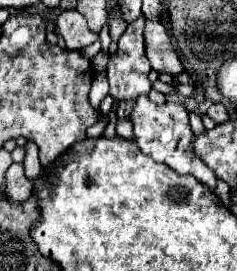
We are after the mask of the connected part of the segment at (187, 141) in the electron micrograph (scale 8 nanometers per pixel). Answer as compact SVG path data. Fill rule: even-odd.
M140 95L136 99L136 105L134 105L132 113L130 113L130 121L134 125L136 143L146 155L150 155L158 163L164 163L164 165L172 167L180 175L186 175L186 173L194 175L198 181L202 181L210 189L216 187L214 171L192 149L194 133L192 133L190 123L188 123L188 111L182 105L172 103L172 101L166 101L164 105L156 105L148 99L148 95Z

